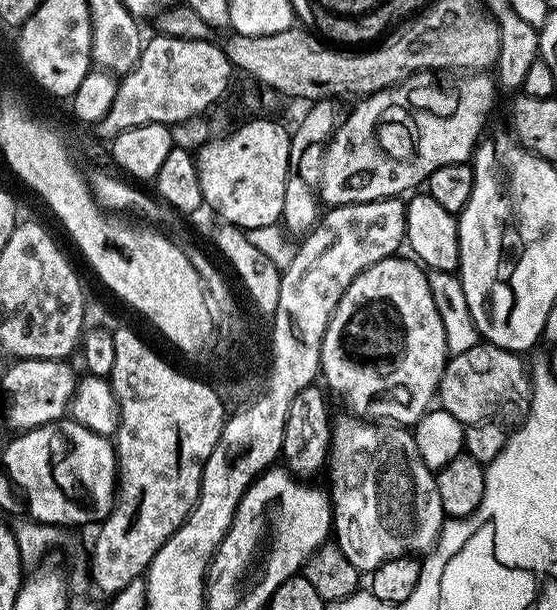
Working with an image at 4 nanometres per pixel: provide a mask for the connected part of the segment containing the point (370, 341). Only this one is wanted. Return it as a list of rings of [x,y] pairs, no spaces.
[[[394,255],[367,267],[367,271],[360,273],[351,287],[347,287],[323,335],[320,376],[323,381],[325,377],[324,384],[330,394],[341,396],[352,416],[362,421],[412,427],[434,404],[440,377],[451,354],[443,331],[443,319],[439,319],[435,299],[431,299],[426,270],[416,260],[401,256]]]

